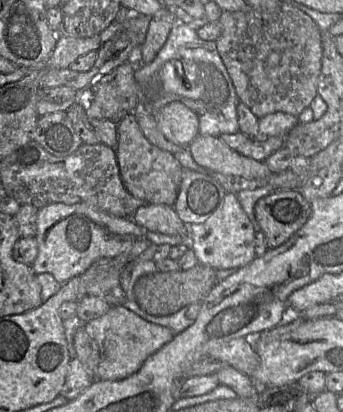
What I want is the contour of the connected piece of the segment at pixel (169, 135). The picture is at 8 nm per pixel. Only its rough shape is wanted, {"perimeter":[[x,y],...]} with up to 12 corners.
{"perimeter":[[182,102],[159,111],[167,140],[188,147],[199,135],[199,118]]}

